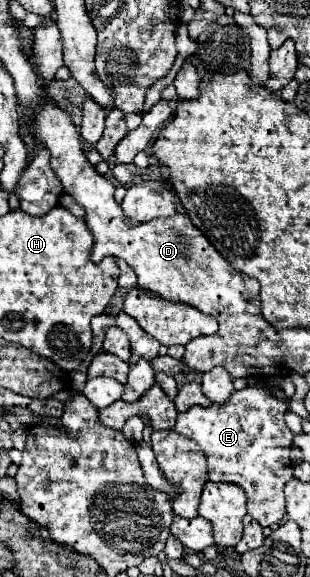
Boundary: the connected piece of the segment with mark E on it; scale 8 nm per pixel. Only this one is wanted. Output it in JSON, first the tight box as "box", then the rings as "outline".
{"box":[174,387,294,527],"outline":[[[246,387],[242,391],[234,391],[232,397],[224,405],[210,407],[190,407],[184,413],[178,413],[178,421],[174,431],[194,439],[202,453],[208,459],[208,479],[214,483],[234,483],[244,489],[248,497],[248,515],[254,517],[262,527],[270,527],[278,523],[286,515],[284,507],[284,485],[294,477],[294,465],[290,461],[292,437],[294,433],[284,423],[286,401],[272,397],[264,387]]]}

